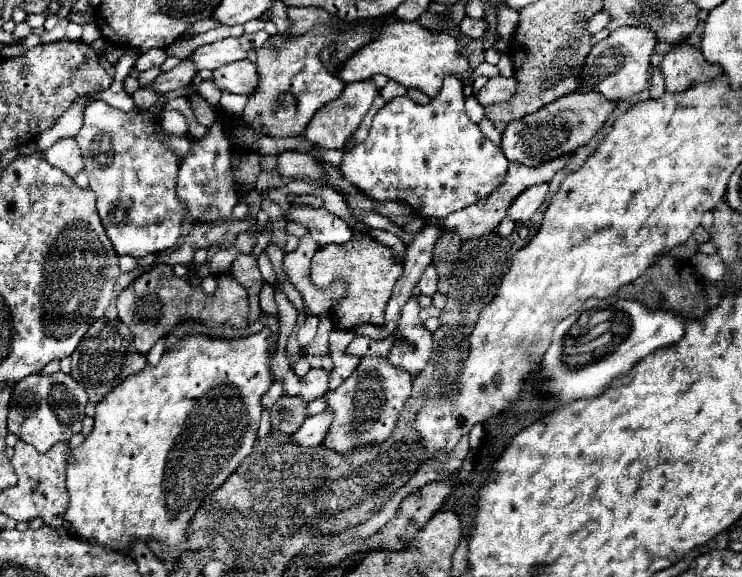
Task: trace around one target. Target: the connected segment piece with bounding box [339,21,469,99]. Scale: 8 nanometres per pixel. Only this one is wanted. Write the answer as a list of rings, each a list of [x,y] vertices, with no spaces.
[[[393,21],[391,25],[379,31],[379,37],[351,55],[341,67],[339,75],[345,83],[349,81],[365,81],[371,75],[383,73],[389,79],[401,83],[403,87],[421,89],[425,95],[435,99],[441,91],[441,83],[447,75],[463,77],[469,71],[469,59],[461,55],[457,47],[457,39],[449,31],[429,31],[419,21]]]

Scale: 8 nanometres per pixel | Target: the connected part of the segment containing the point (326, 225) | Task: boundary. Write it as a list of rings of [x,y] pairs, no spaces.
[[[291,207],[285,215],[285,221],[301,223],[309,229],[311,237],[319,245],[329,243],[347,243],[353,237],[351,227],[337,215],[329,213],[327,209],[313,209],[313,207]]]

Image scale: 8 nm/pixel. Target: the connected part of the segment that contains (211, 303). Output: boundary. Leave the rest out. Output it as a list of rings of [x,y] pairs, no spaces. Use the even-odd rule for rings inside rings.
[[[155,265],[137,277],[127,289],[117,297],[119,319],[131,329],[135,347],[141,353],[147,353],[155,341],[169,333],[169,329],[181,319],[199,319],[205,323],[229,323],[243,327],[247,323],[247,291],[229,275],[217,275],[217,291],[213,295],[203,293],[201,287],[191,287],[185,277],[175,277],[169,265]]]

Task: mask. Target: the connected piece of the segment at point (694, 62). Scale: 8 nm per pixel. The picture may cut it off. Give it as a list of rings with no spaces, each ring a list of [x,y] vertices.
[[[689,43],[675,45],[661,63],[661,71],[665,75],[665,89],[667,91],[685,91],[695,81],[713,79],[723,73],[723,69],[715,63],[707,63],[699,51]]]

